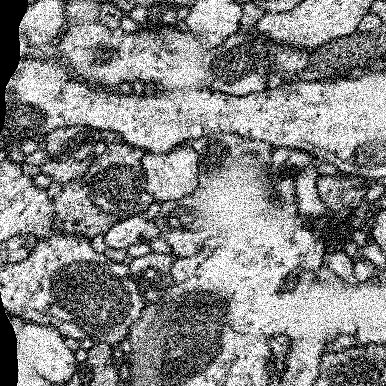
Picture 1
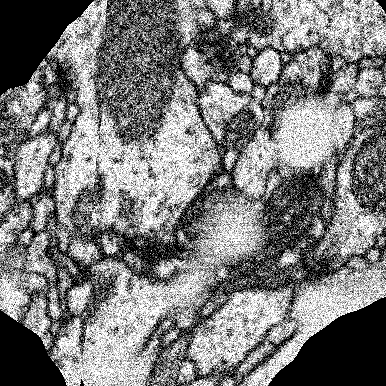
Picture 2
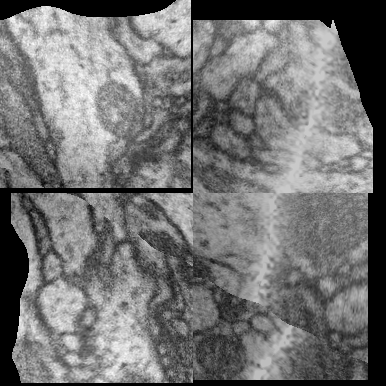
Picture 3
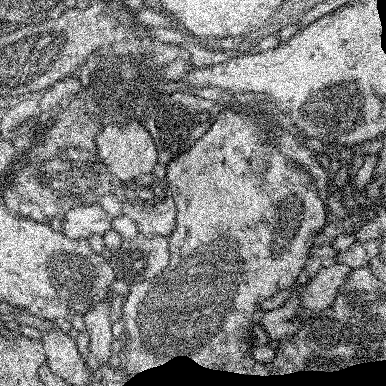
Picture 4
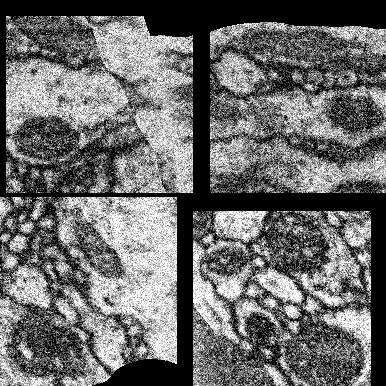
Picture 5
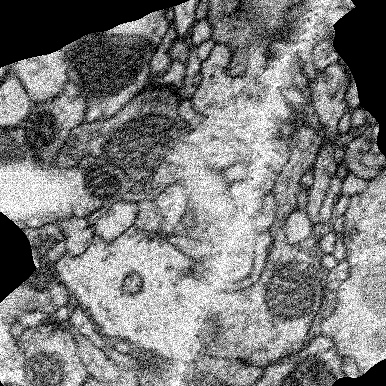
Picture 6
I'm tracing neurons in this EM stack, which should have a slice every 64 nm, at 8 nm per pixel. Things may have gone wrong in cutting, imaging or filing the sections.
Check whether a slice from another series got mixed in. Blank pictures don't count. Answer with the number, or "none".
6

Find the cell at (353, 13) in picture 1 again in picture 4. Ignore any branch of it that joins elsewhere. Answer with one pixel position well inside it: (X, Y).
(237, 9)

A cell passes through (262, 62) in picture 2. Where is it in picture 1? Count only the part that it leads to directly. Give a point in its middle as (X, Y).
(138, 230)

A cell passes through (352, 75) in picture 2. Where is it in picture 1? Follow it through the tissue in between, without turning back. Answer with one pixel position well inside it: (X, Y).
(63, 172)

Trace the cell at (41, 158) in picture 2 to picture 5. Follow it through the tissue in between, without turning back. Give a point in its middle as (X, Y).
(28, 285)

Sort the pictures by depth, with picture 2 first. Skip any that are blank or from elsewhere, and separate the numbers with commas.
2, 4, 3, 5, 1

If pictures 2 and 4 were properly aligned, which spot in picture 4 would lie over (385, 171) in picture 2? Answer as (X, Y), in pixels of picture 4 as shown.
(16, 62)

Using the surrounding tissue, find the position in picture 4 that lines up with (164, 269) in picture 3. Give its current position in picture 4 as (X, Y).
(165, 86)

